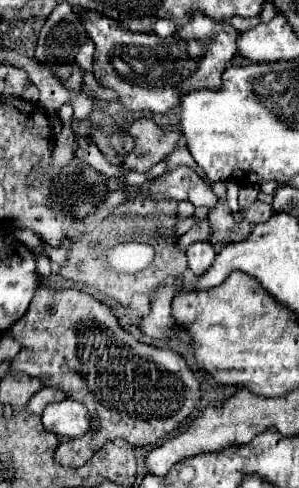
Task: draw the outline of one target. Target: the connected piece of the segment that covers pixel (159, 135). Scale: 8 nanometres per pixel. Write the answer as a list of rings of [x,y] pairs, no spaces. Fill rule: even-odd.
[[[141,118],[133,122],[129,134],[137,140],[137,144],[135,144],[135,152],[127,156],[125,166],[135,172],[149,172],[151,166],[167,158],[177,146],[181,136],[179,130],[163,132],[151,118]]]

